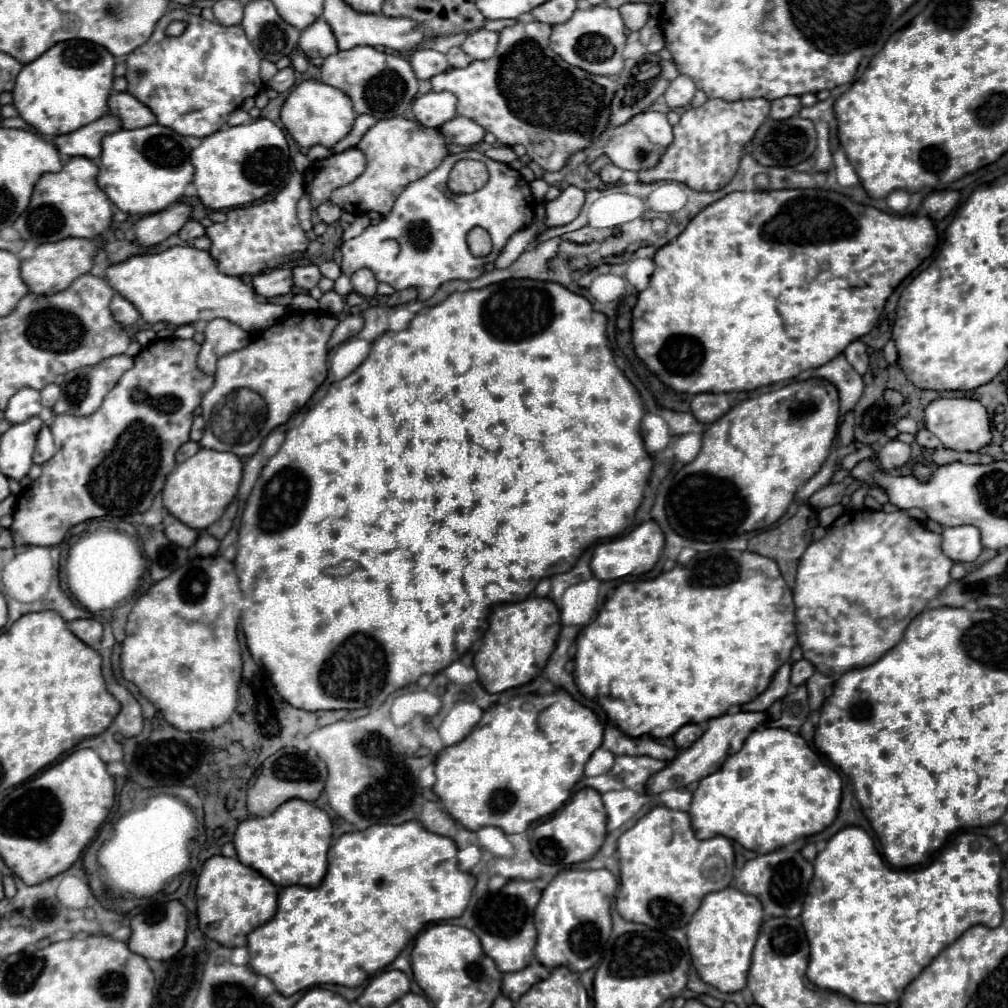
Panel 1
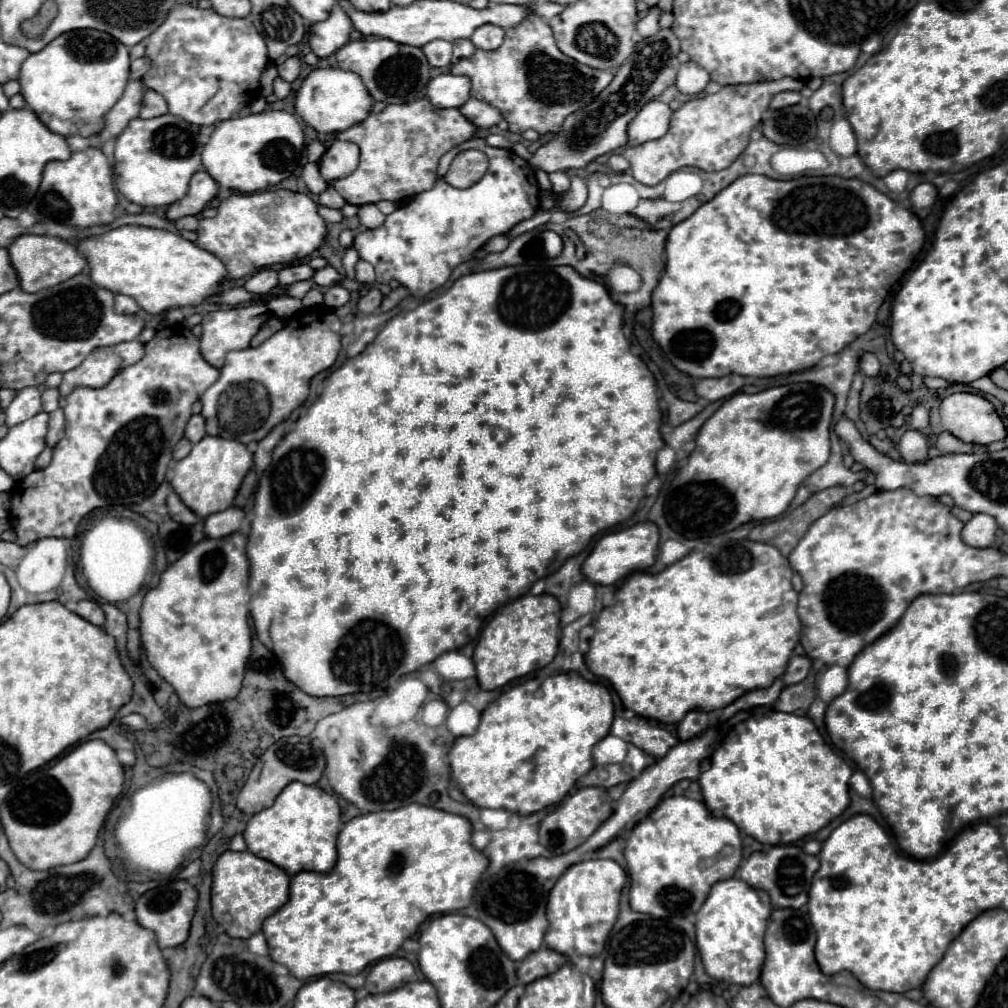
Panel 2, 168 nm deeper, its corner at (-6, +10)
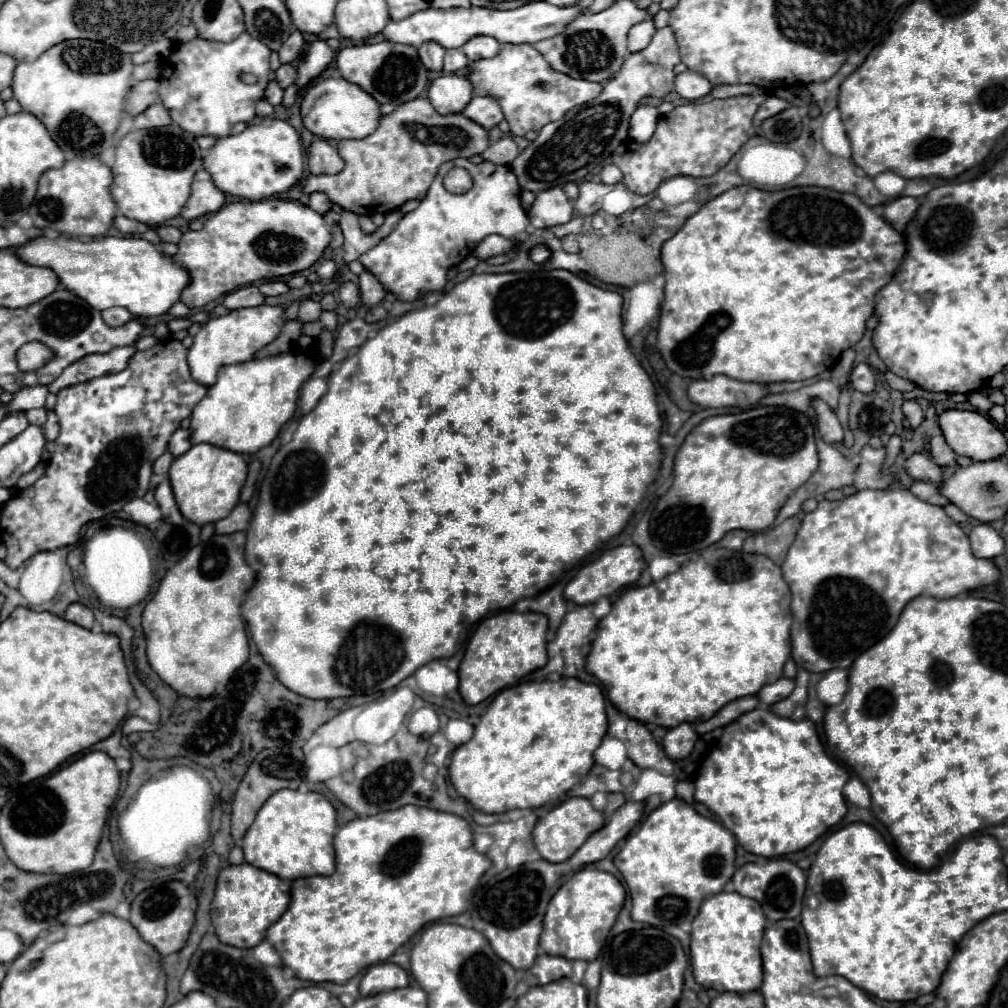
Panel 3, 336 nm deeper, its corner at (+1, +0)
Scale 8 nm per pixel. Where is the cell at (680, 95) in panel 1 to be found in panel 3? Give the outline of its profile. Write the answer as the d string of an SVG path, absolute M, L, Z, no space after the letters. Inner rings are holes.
M686 70L676 76L676 92L686 100L700 100L708 96L710 90L712 90L712 84L704 76L692 70Z

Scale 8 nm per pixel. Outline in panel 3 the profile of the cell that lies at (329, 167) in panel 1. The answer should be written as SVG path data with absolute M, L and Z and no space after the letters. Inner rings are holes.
M316 140L310 146L308 170L310 174L336 174L342 172L344 160L340 160L338 150L326 140Z

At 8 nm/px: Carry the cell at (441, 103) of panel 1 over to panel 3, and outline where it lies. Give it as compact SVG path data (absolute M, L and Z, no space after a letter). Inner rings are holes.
M458 74L440 76L428 86L428 100L440 114L456 114L472 100L472 84Z

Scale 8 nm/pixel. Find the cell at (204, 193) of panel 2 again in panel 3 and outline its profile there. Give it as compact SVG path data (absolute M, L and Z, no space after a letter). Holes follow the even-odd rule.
M200 170L194 176L192 194L190 194L186 206L182 208L180 216L184 220L196 220L200 216L206 216L210 212L220 210L222 204L224 204L224 192L220 192L214 186L214 182L206 170Z

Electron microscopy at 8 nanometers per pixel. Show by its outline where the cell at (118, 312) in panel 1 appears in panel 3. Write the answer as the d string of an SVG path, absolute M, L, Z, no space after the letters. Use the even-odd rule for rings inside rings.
M108 308L108 310L102 310L102 318L108 326L116 328L116 326L122 326L128 320L132 320L132 314L126 308Z

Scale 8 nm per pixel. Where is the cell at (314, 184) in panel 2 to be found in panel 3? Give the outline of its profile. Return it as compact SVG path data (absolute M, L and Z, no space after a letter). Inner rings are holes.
M416 98L408 104L400 104L392 114L382 116L378 128L370 136L362 140L340 140L336 148L346 162L344 170L334 176L309 176L302 188L304 194L310 196L312 192L324 192L330 198L330 202L338 204L342 210L354 212L358 216L372 216L376 212L392 212L408 200L422 200L438 172L438 166L460 156L472 158L474 154L482 154L488 148L488 132L472 120L464 118L462 114L442 116L432 108L432 104L426 98Z

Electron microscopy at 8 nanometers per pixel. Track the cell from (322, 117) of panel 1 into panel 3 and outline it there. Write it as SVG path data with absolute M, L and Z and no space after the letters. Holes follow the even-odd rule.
M324 78L306 88L300 116L304 126L318 138L324 140L344 140L344 138L366 138L378 126L380 104L372 100L360 86L346 82L344 78Z

